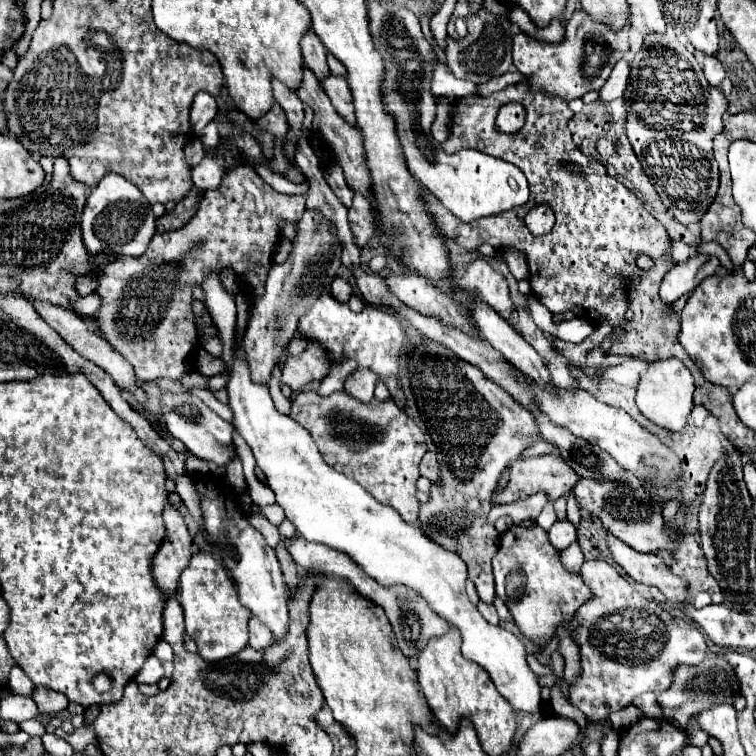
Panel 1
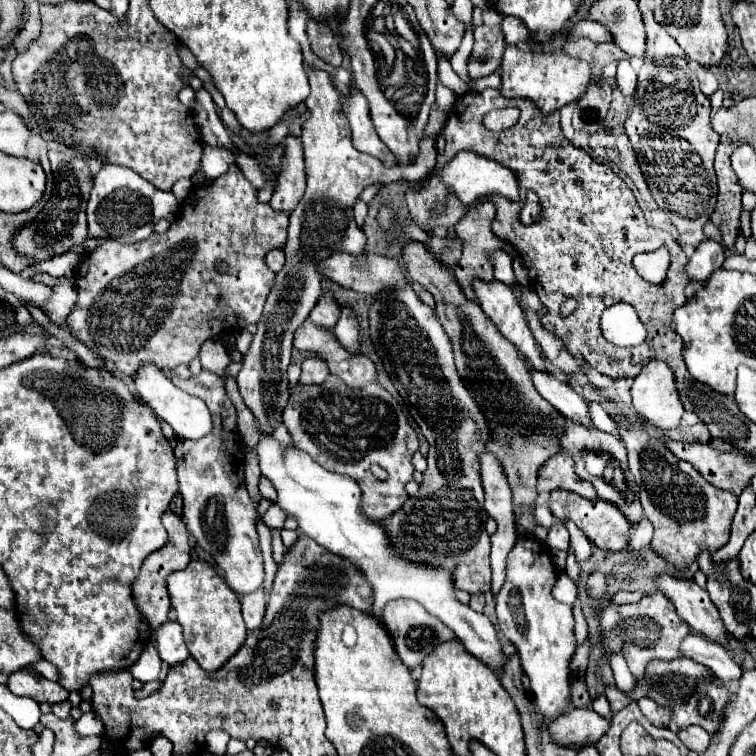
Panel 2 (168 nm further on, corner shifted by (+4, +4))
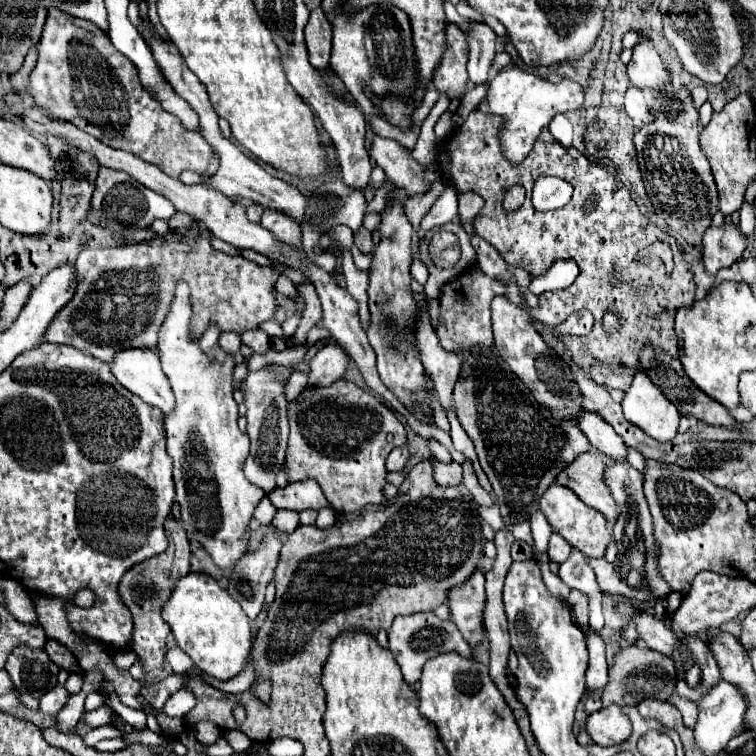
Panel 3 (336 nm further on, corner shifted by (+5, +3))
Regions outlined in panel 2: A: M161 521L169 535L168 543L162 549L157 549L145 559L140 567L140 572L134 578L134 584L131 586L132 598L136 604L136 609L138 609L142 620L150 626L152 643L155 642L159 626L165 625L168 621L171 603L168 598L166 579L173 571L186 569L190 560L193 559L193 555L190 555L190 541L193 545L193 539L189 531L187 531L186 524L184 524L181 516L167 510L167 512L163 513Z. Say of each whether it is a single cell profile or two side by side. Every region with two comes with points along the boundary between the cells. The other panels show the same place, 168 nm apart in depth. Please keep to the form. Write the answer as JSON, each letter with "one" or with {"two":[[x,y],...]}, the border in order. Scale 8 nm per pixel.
{"A":"one"}

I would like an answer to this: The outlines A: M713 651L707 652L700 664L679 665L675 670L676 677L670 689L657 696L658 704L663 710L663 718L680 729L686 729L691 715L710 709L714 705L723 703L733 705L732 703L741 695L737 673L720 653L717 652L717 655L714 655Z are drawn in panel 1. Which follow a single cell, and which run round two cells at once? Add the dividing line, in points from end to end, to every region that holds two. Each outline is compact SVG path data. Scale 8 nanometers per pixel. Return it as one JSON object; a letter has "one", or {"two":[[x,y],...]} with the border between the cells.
{"A":"one"}

